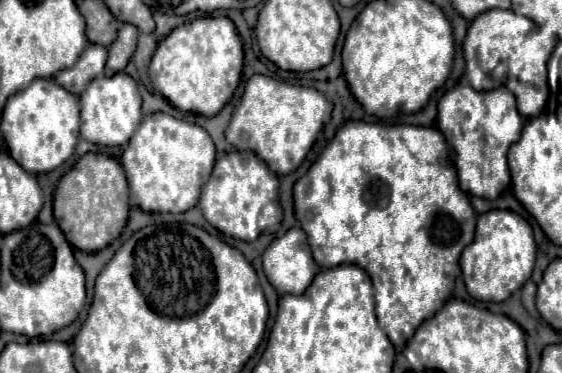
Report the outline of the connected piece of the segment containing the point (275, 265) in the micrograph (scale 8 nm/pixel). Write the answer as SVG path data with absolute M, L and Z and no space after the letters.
M299 226L277 236L263 252L263 272L279 294L305 292L317 270Z

